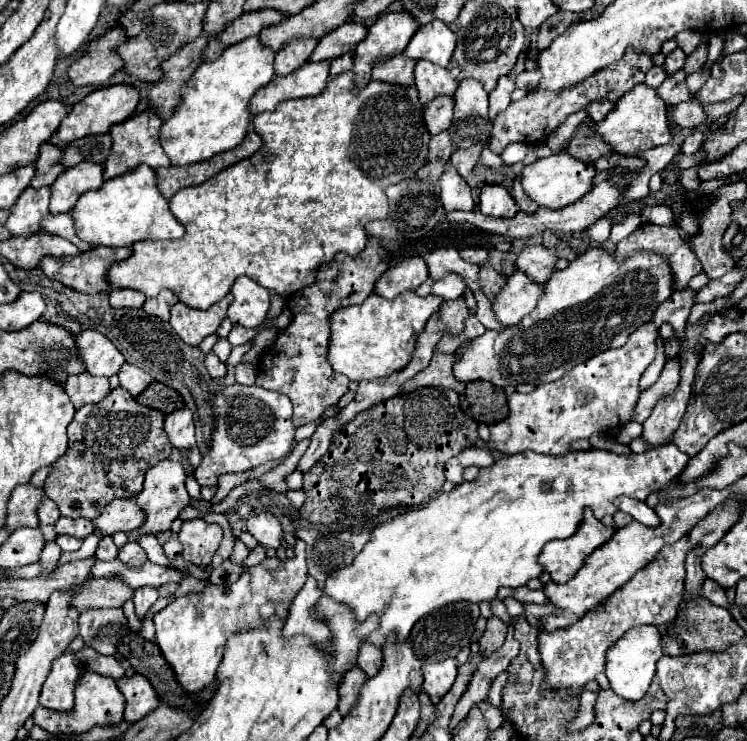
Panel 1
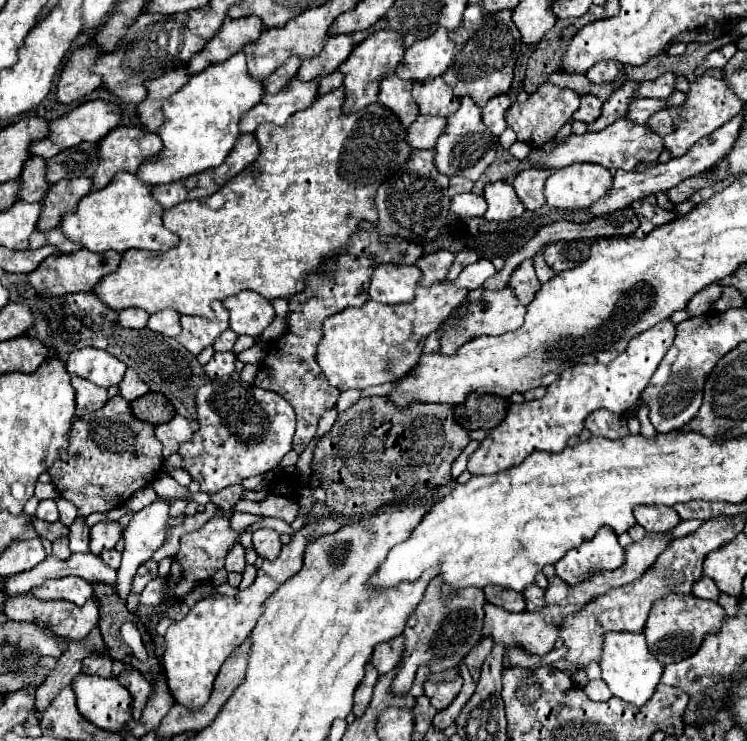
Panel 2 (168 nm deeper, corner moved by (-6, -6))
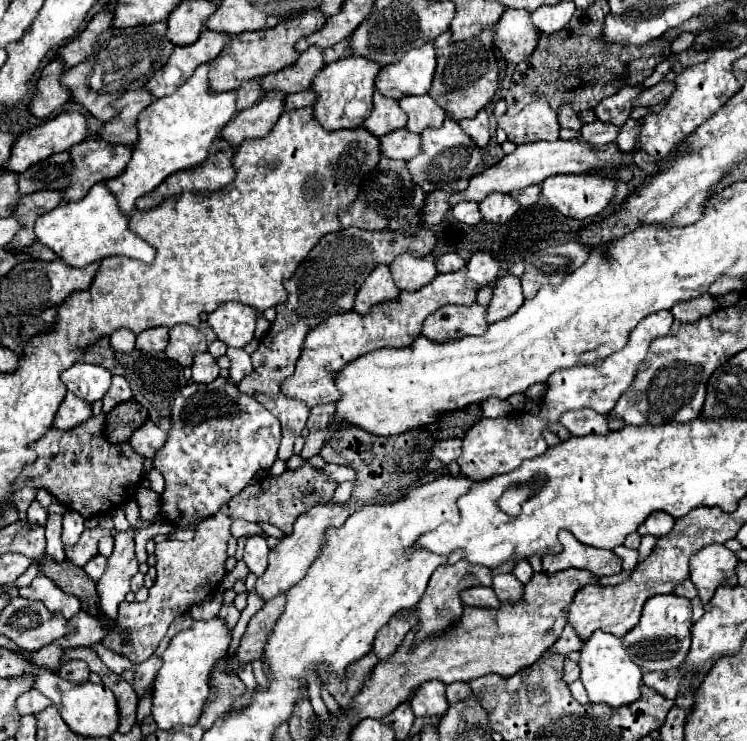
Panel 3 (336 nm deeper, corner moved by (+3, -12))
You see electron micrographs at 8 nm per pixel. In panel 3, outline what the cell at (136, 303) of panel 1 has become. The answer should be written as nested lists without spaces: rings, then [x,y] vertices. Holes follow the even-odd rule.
[[[125,328],[113,332],[109,340],[111,340],[111,348],[115,352],[125,352],[127,354],[127,352],[131,352],[135,348],[135,334],[125,330]]]

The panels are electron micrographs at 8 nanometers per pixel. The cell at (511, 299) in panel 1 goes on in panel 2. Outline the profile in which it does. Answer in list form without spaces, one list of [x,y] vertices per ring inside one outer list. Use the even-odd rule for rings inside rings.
[[[504,288],[504,290],[498,290],[498,292],[484,292],[484,296],[480,298],[480,302],[472,302],[466,310],[464,310],[464,316],[462,320],[454,322],[452,326],[442,326],[442,334],[440,334],[440,344],[442,344],[442,354],[446,356],[452,356],[456,354],[456,350],[480,336],[480,334],[488,334],[488,336],[498,336],[498,334],[504,334],[504,332],[512,332],[512,330],[518,330],[524,322],[524,316],[526,314],[526,306],[516,298],[516,294],[510,290],[510,288]]]

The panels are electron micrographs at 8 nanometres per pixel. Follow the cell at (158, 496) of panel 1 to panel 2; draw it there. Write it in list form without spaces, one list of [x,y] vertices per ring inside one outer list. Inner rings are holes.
[[[156,498],[150,506],[142,508],[138,514],[132,516],[128,528],[126,528],[126,534],[124,534],[124,542],[126,542],[126,548],[122,552],[122,564],[118,568],[118,594],[122,598],[128,596],[128,590],[132,586],[132,578],[138,570],[138,566],[146,560],[152,558],[152,554],[164,544],[166,540],[166,532],[168,532],[168,520],[170,520],[170,508],[172,504],[166,500],[166,498]]]

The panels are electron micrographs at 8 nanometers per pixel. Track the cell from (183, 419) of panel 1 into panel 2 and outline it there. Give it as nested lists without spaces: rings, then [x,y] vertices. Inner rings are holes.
[[[176,414],[170,422],[156,426],[156,438],[164,444],[164,458],[178,452],[180,444],[192,440],[192,436],[194,436],[194,430],[190,422],[180,414]]]

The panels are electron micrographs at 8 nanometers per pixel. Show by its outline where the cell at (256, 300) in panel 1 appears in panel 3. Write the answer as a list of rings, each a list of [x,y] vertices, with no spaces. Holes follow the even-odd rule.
[[[225,302],[209,314],[209,324],[215,336],[233,348],[243,348],[253,340],[255,320],[255,310],[241,302]]]

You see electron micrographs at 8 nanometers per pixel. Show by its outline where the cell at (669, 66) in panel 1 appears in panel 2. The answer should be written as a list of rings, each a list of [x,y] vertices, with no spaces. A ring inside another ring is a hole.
[[[666,72],[652,82],[642,82],[642,90],[638,92],[638,98],[668,98],[674,92],[674,82],[676,76],[672,72]]]

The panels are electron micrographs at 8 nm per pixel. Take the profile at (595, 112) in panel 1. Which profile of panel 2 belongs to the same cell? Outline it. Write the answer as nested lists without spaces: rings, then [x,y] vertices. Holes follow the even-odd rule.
[[[584,94],[582,96],[582,104],[580,108],[574,112],[574,120],[582,120],[582,122],[594,122],[602,112],[602,102],[592,96],[592,94]]]

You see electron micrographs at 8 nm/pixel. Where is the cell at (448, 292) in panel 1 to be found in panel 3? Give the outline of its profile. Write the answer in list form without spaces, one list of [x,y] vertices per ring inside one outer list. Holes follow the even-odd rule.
[[[475,252],[467,262],[467,280],[477,282],[481,286],[491,284],[497,278],[499,262],[491,256],[491,252]]]

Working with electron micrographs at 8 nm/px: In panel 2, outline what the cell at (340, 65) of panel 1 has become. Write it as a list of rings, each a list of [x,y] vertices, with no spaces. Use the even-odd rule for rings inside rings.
[[[336,70],[336,72],[332,72],[332,74],[328,74],[328,76],[324,76],[324,78],[320,80],[318,94],[328,94],[330,90],[340,88],[340,86],[342,86],[342,82],[344,82],[344,74],[342,74],[340,70]]]

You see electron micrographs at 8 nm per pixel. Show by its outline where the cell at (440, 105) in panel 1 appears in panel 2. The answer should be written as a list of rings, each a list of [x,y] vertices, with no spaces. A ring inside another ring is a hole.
[[[418,116],[414,124],[410,124],[410,146],[416,150],[420,148],[434,148],[438,136],[446,128],[446,118],[444,116]]]

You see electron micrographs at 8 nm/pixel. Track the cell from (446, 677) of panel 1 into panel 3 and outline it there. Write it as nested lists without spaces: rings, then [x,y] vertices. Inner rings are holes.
[[[429,680],[421,684],[409,698],[409,704],[415,716],[441,716],[449,708],[445,698],[445,684],[441,680]]]

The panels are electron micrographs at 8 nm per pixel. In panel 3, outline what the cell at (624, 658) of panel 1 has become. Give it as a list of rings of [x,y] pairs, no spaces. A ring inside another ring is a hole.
[[[603,630],[593,632],[593,636],[581,648],[579,668],[581,668],[579,680],[587,690],[589,702],[603,702],[613,708],[619,708],[635,702],[641,694],[641,676],[643,676],[641,668],[629,660],[621,640],[609,632]]]

